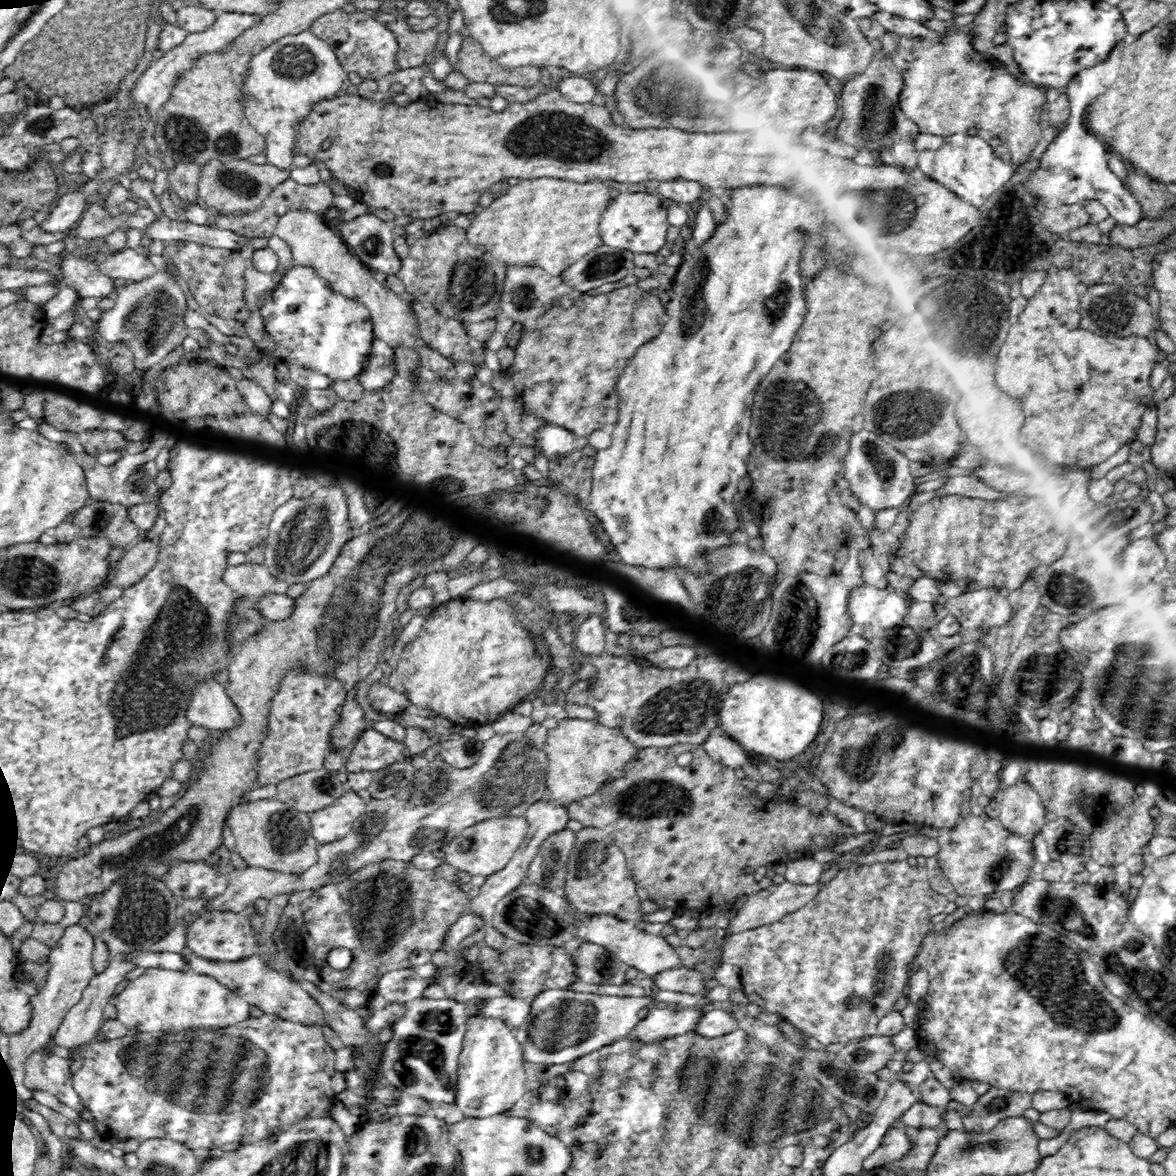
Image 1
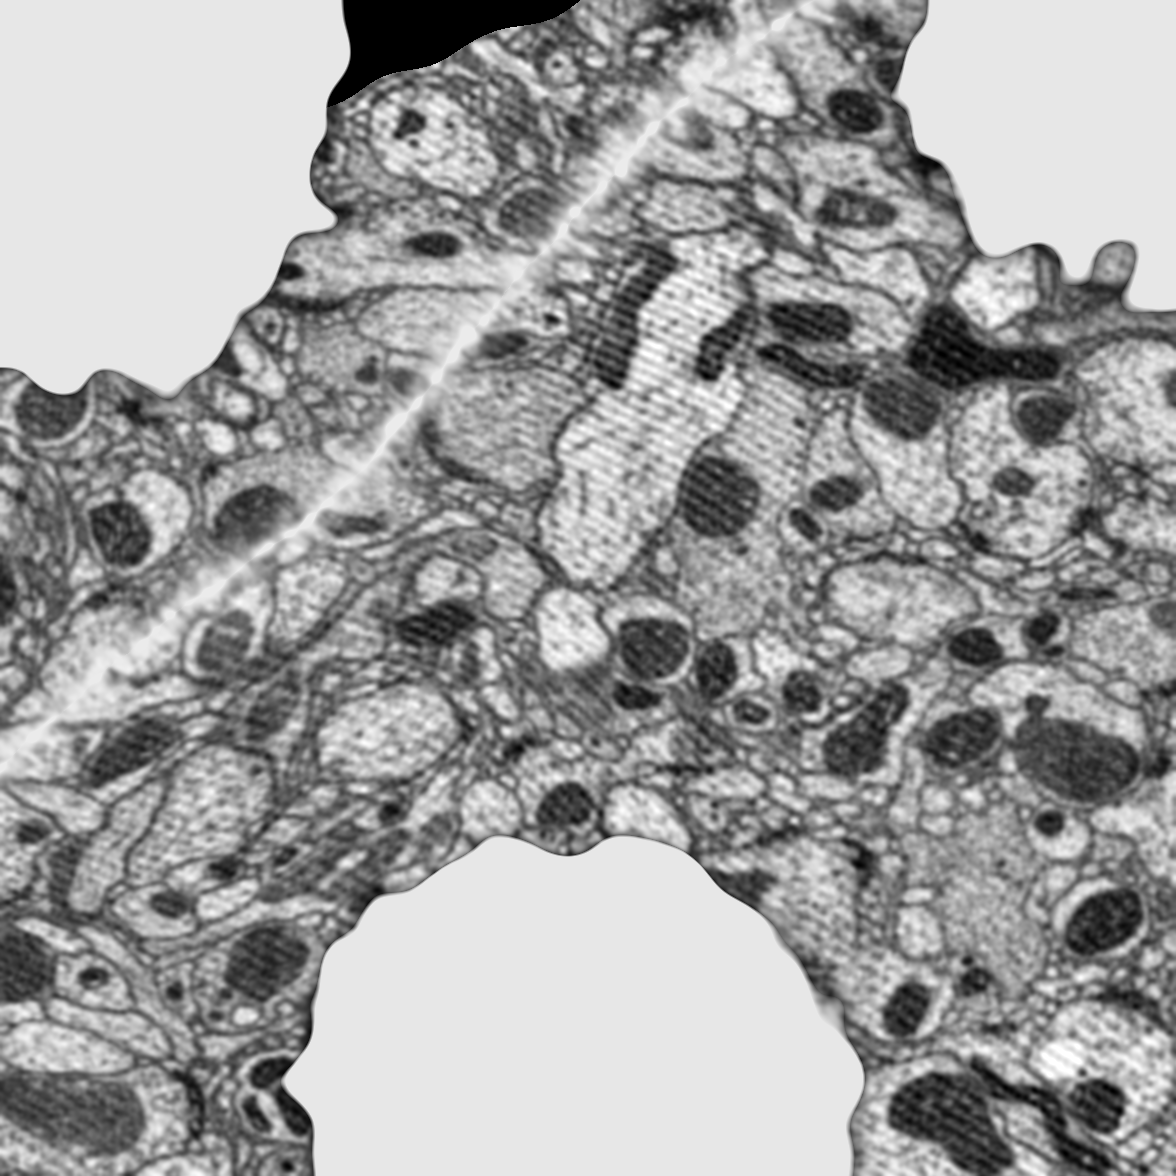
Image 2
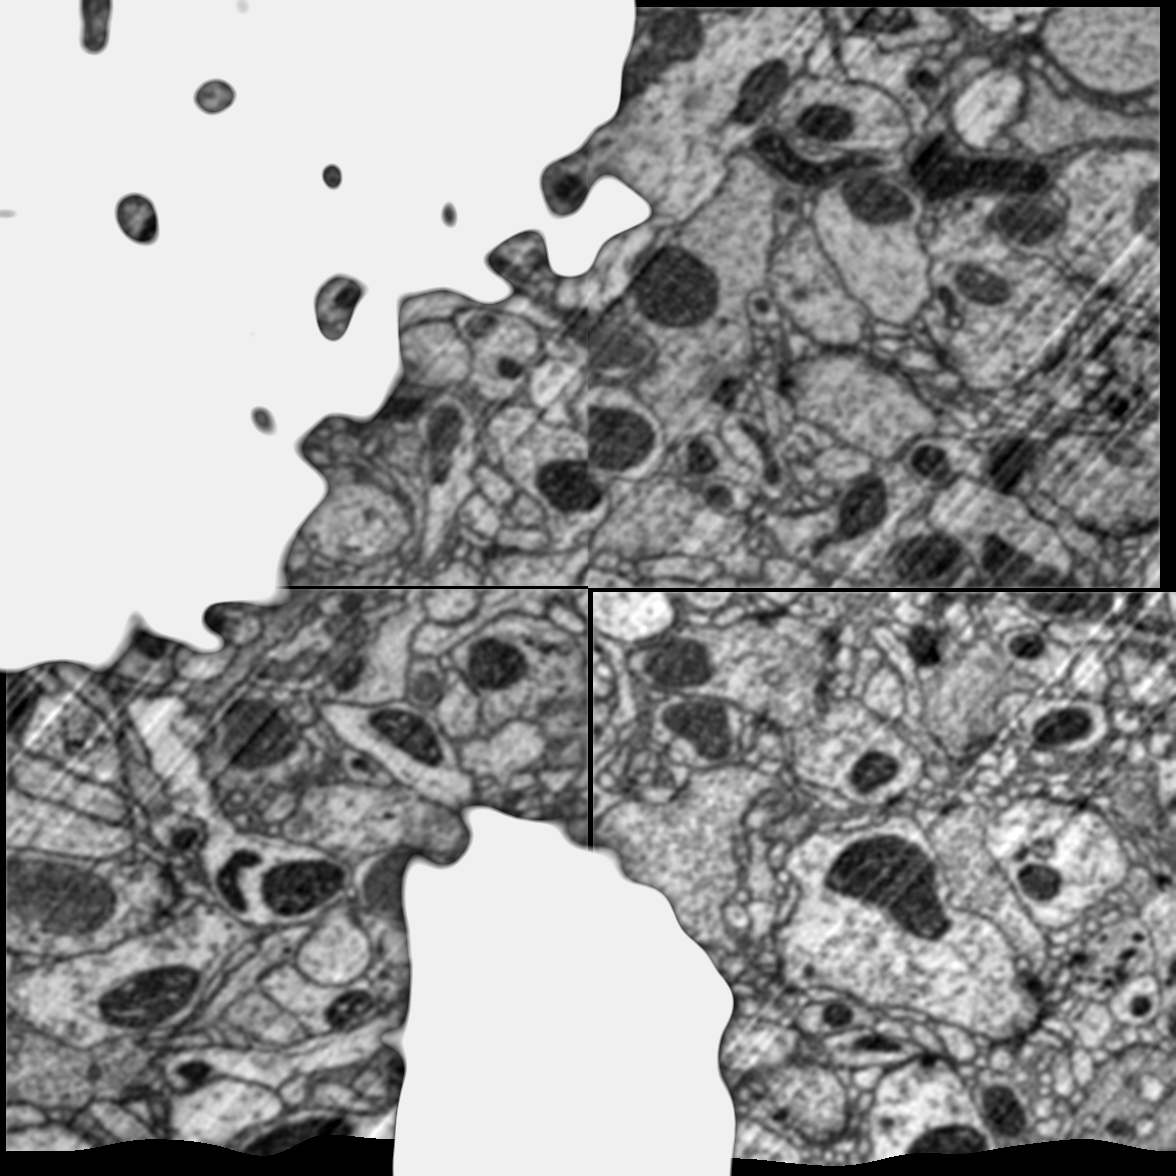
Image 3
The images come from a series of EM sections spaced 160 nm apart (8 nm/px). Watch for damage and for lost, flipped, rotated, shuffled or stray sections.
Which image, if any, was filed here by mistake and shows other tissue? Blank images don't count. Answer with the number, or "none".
none

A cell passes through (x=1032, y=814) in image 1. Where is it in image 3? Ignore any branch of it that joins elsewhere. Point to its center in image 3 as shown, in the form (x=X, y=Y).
(x=884, y=694)

